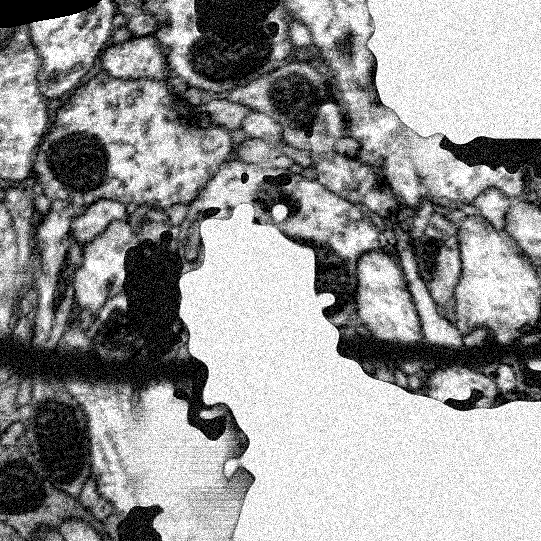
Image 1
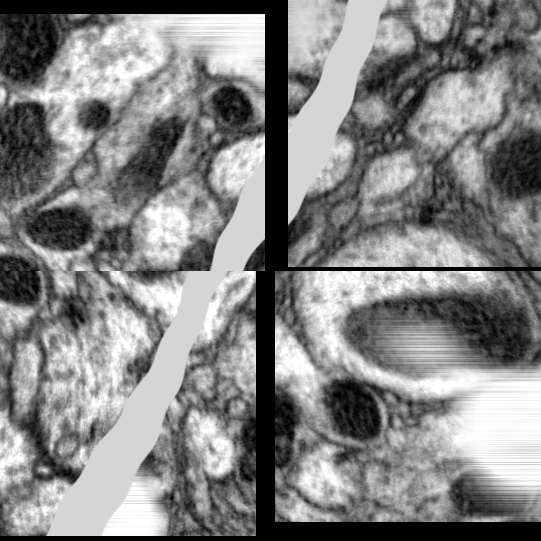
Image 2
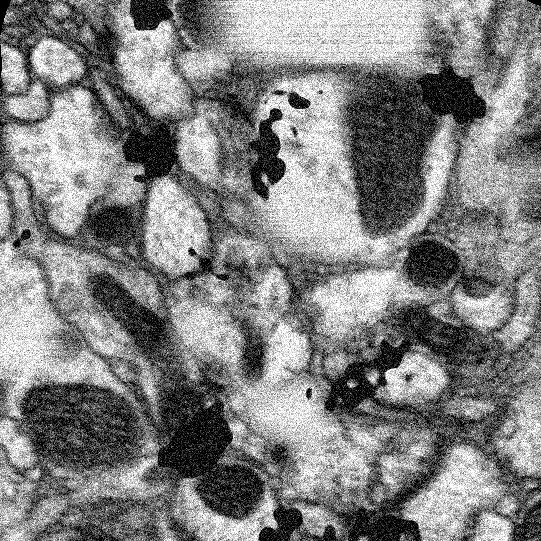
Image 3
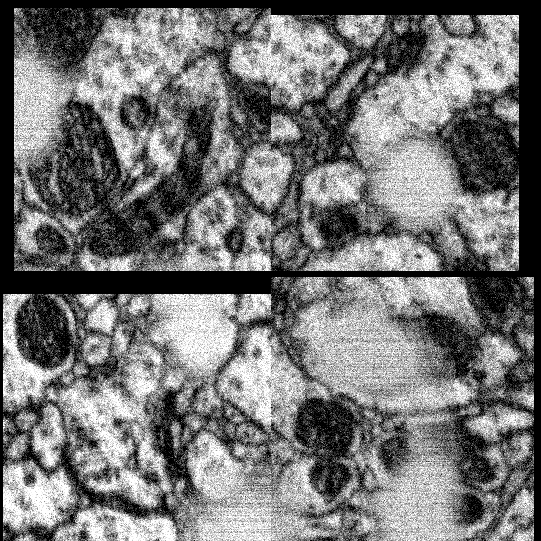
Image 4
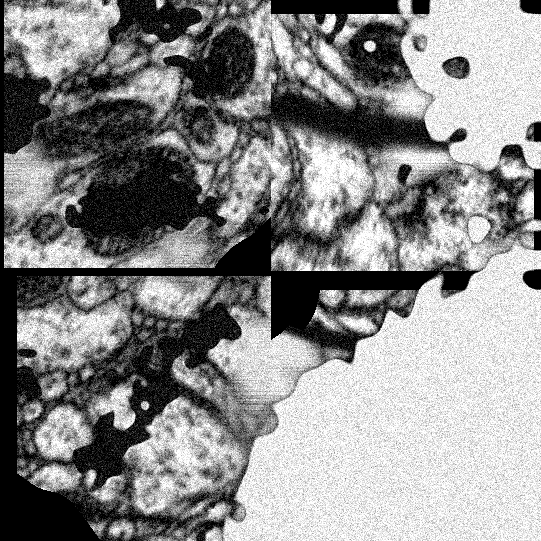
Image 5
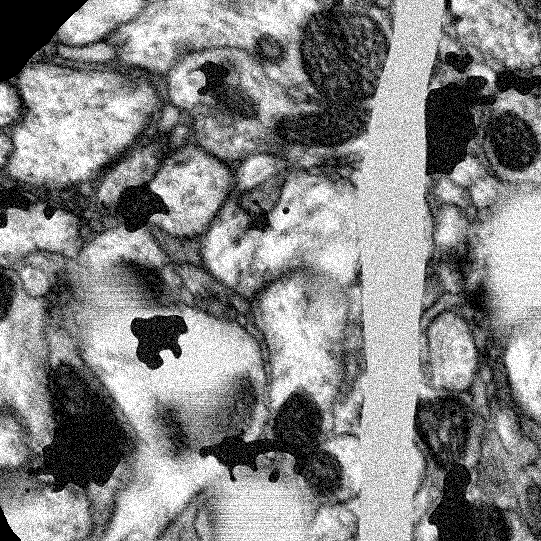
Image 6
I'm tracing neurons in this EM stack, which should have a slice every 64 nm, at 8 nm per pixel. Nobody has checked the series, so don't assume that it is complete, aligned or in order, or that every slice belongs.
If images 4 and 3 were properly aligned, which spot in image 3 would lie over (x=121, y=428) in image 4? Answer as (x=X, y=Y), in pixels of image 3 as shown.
(x=334, y=452)

